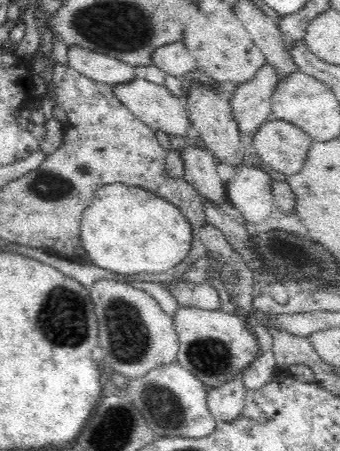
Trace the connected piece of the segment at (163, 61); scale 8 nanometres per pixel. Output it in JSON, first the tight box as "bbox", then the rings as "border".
{"bbox":[151,41,197,78],"border":[[[182,41],[158,47],[152,53],[151,63],[175,77],[184,78],[189,72],[197,69],[196,59]]]}

